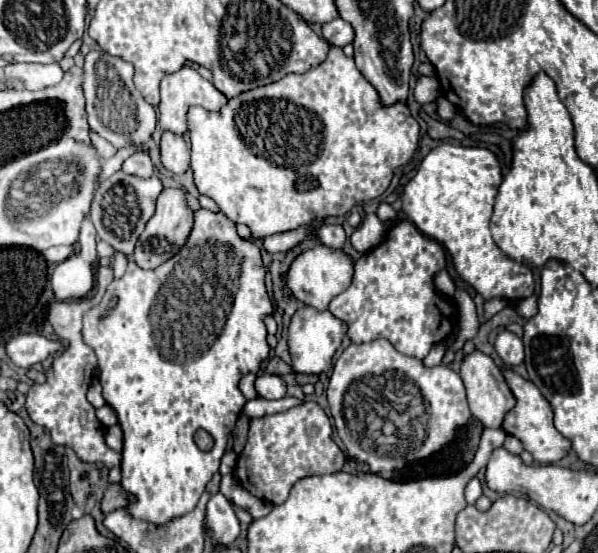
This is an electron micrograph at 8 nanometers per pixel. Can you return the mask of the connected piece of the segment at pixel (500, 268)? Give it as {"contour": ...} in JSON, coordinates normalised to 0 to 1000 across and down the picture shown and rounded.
{"contour":[[[739,259],[726,266],[702,295],[696,316],[682,327],[672,349],[672,382],[679,396],[712,429],[732,436],[742,443],[746,458],[756,468],[756,479],[763,494],[789,515],[809,541],[823,537],[839,537],[839,541],[876,541],[886,537],[893,526],[893,505],[890,490],[880,476],[863,472],[849,465],[833,443],[826,439],[819,425],[819,389],[823,389],[823,371],[833,353],[833,338],[839,327],[839,309],[833,298],[833,288],[823,273],[806,269],[806,266],[773,266],[773,262],[756,262],[756,259]]]}

